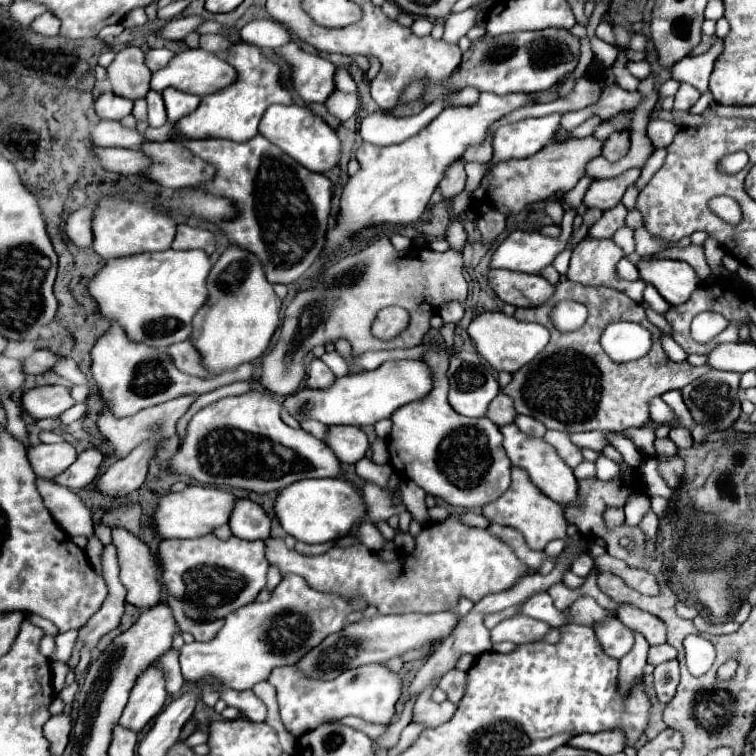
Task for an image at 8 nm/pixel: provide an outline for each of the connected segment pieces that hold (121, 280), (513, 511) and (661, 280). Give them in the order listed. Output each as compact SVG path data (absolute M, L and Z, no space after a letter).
M200 249L138 253L106 261L88 281L86 289L98 303L100 315L110 323L120 325L130 341L148 347L168 347L188 339L190 321L204 305L204 299L208 299L206 277L210 269L210 259Z
M512 467L512 483L508 491L500 495L496 501L486 503L482 507L482 515L492 523L500 523L520 531L532 551L544 551L544 547L554 539L568 539L568 523L564 519L564 511L558 503L552 503L552 499L548 499L540 489L536 489L536 485L520 467Z
M642 259L638 263L640 279L652 287L670 303L680 305L684 303L696 287L700 287L702 279L696 271L684 263L674 259Z

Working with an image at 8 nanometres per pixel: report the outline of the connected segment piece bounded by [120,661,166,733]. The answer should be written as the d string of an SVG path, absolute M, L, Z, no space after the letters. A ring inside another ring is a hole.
M154 661L146 671L142 671L130 689L130 699L120 717L120 725L132 729L134 733L142 731L162 709L166 701L164 673L160 673L158 661Z

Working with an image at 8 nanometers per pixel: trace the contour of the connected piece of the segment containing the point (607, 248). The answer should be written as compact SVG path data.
M584 237L570 261L570 281L590 287L610 287L640 303L646 285L628 283L618 277L616 263L622 257L622 249L612 239Z

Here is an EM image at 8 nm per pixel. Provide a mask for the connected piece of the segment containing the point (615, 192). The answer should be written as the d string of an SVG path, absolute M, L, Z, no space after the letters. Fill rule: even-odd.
M628 169L612 179L594 179L584 195L584 203L588 207L598 207L602 211L612 209L620 203L626 187L640 177L640 169Z

